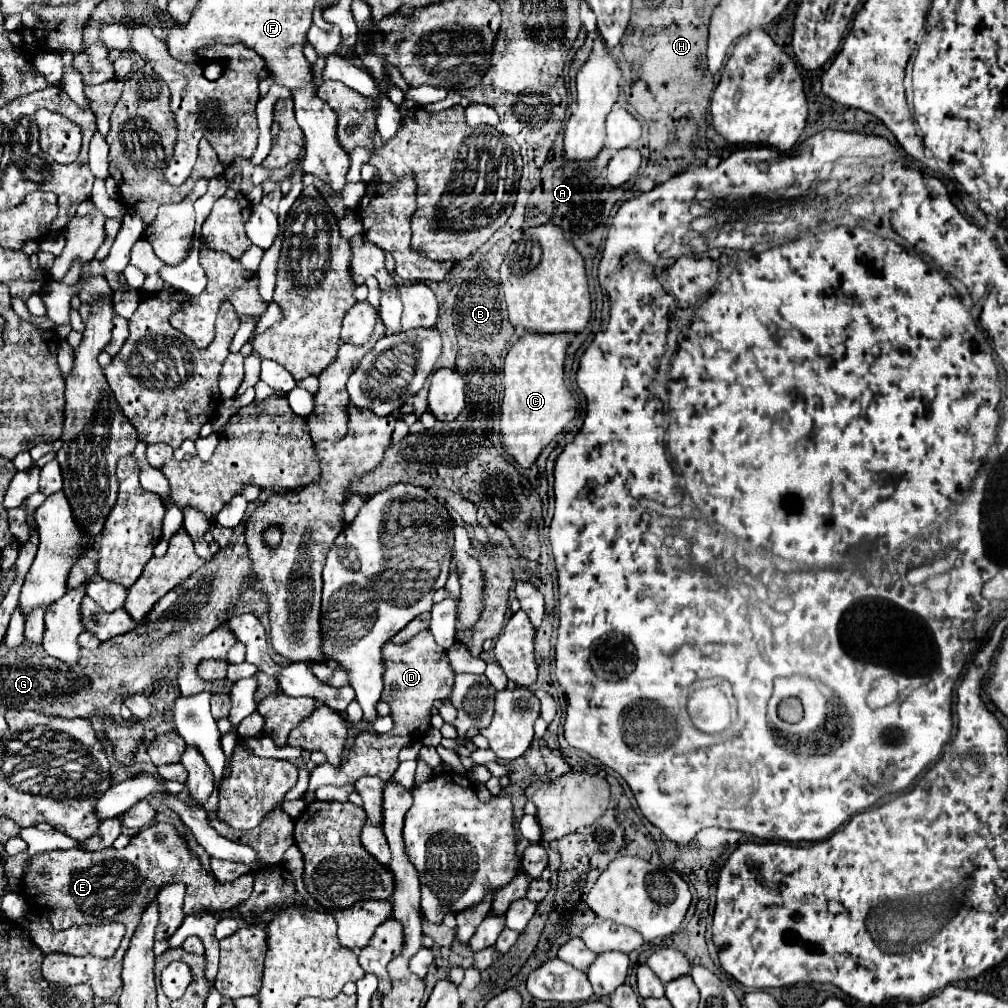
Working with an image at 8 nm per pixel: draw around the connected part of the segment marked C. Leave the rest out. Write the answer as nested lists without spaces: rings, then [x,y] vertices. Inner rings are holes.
[[[526,332],[508,350],[504,358],[504,398],[502,398],[502,422],[500,422],[502,446],[524,468],[530,468],[536,462],[542,448],[548,446],[576,414],[576,402],[564,384],[564,358],[566,358],[568,340],[570,340],[568,332],[558,332],[558,334]]]

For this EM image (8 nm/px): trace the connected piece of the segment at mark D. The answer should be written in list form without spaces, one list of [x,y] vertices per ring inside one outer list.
[[[420,632],[418,636],[414,636],[410,642],[406,644],[392,644],[386,642],[382,646],[382,654],[384,654],[384,690],[382,690],[382,700],[388,702],[390,710],[392,710],[392,718],[394,718],[394,728],[386,734],[360,734],[356,738],[356,744],[350,752],[350,758],[344,760],[344,766],[336,768],[336,766],[316,766],[310,772],[310,786],[308,792],[304,794],[304,800],[310,804],[316,800],[314,790],[318,790],[320,786],[332,784],[332,786],[342,786],[346,784],[346,780],[358,780],[362,776],[378,776],[382,780],[390,780],[392,774],[396,772],[400,760],[398,760],[398,752],[420,740],[422,734],[426,736],[426,732],[432,728],[432,704],[438,698],[450,698],[452,690],[454,690],[454,678],[456,672],[452,670],[446,650],[442,646],[438,646],[432,638],[432,634]]]

